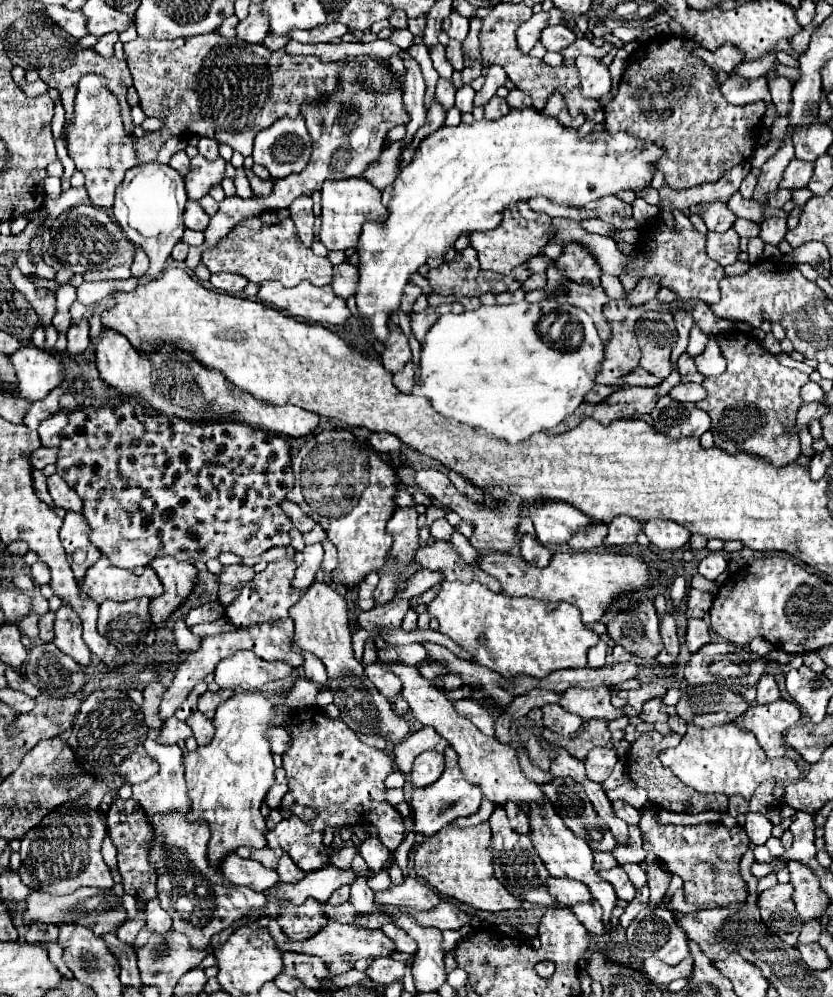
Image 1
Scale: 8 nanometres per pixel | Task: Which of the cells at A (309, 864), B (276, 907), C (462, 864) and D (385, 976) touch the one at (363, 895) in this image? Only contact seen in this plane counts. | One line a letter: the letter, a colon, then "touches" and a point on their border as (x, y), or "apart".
A: apart
B: touches (358, 877)
C: apart
D: apart

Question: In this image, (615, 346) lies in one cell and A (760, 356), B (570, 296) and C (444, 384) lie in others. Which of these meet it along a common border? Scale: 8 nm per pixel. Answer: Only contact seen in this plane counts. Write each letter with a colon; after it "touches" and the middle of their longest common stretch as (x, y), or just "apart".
A: apart
B: touches (608, 322)
C: touches (601, 363)

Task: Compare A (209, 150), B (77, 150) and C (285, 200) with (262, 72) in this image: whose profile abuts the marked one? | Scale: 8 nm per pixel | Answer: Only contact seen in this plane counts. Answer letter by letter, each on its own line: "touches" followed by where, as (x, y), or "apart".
A: touches (211, 138)
B: touches (135, 152)
C: touches (327, 96)

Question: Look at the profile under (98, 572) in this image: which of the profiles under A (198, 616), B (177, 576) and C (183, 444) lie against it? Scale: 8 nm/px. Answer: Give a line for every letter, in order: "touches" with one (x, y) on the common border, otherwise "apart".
A: apart
B: touches (160, 582)
C: touches (124, 568)

